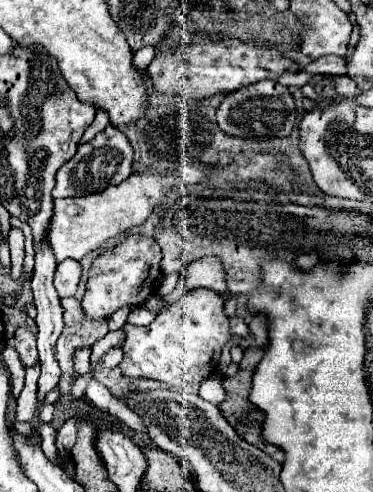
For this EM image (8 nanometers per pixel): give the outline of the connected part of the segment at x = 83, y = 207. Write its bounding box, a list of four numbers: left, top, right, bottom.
[46,164,212,262]

